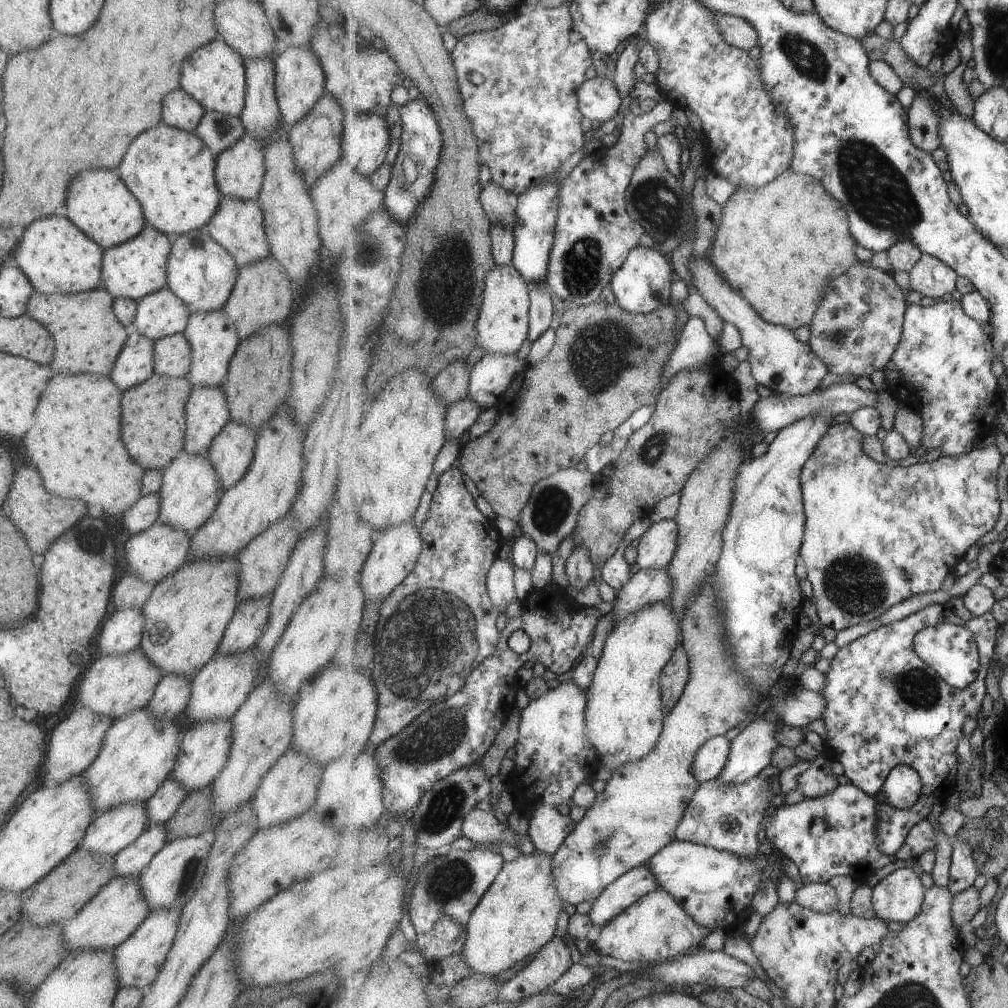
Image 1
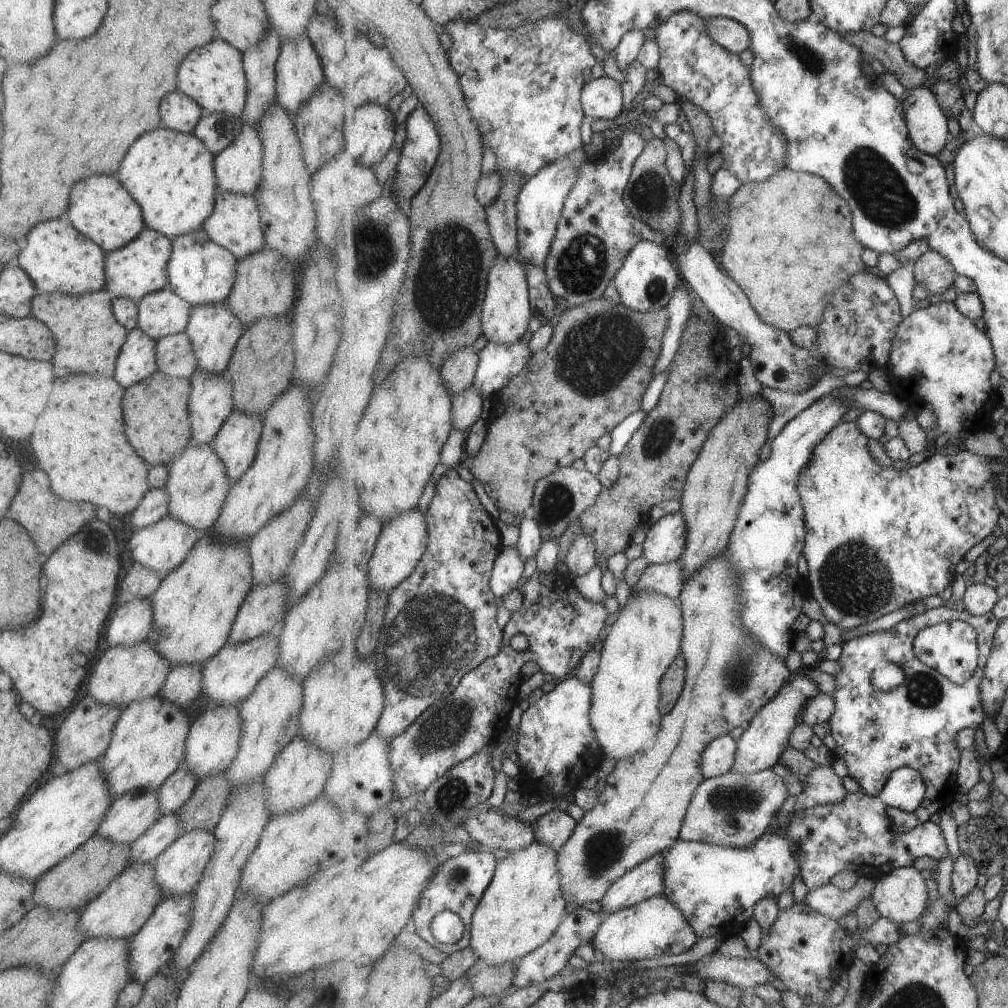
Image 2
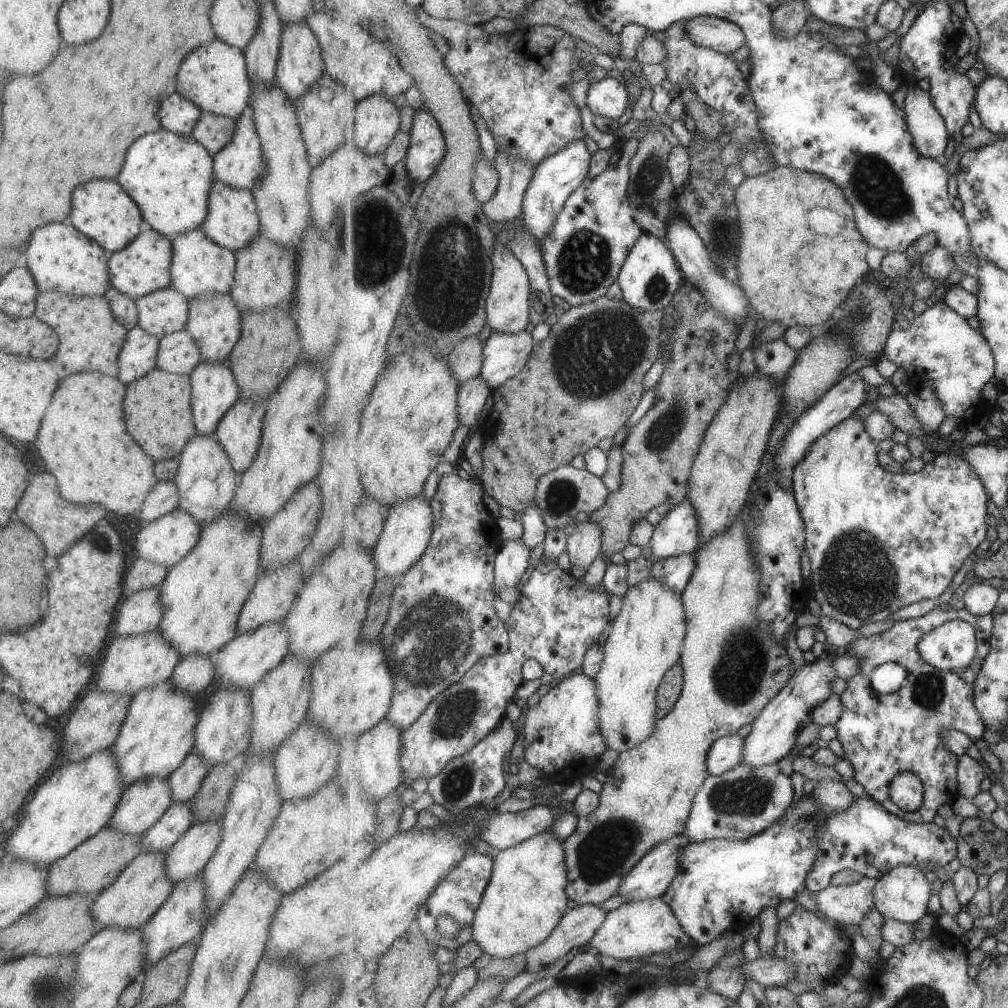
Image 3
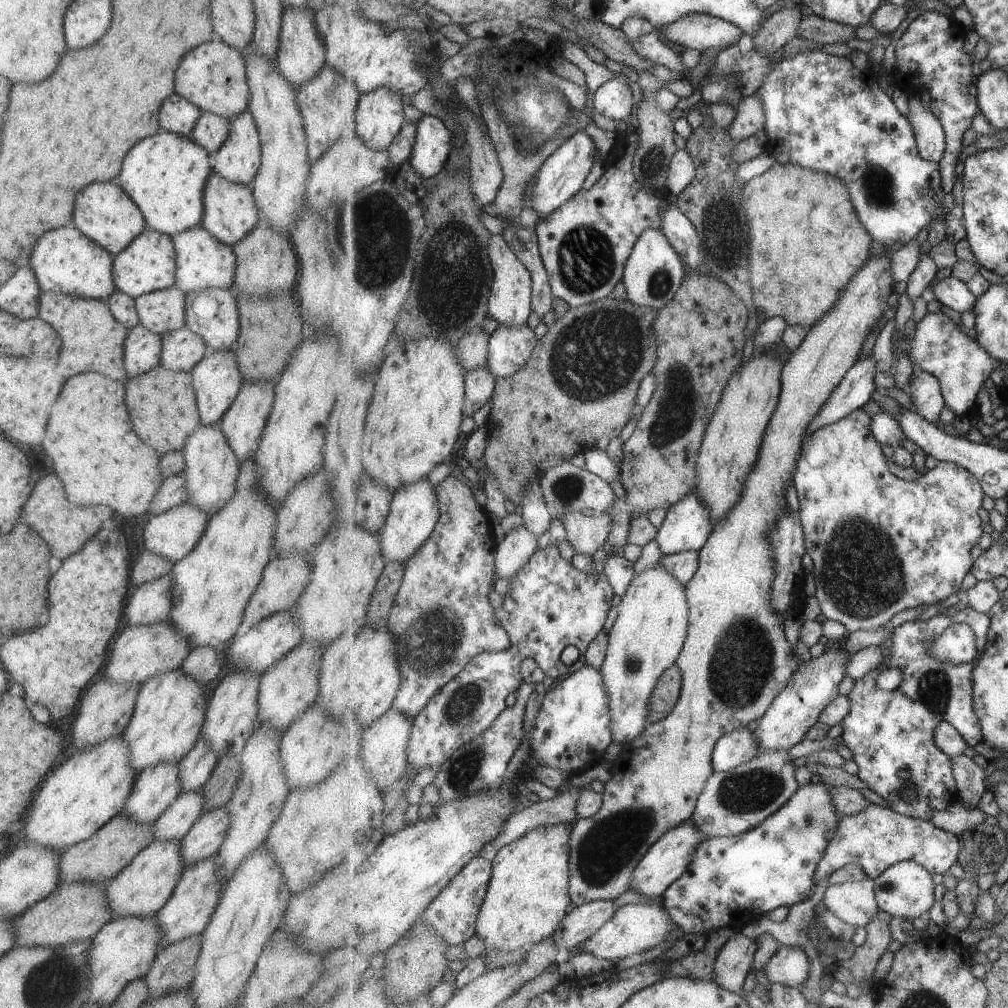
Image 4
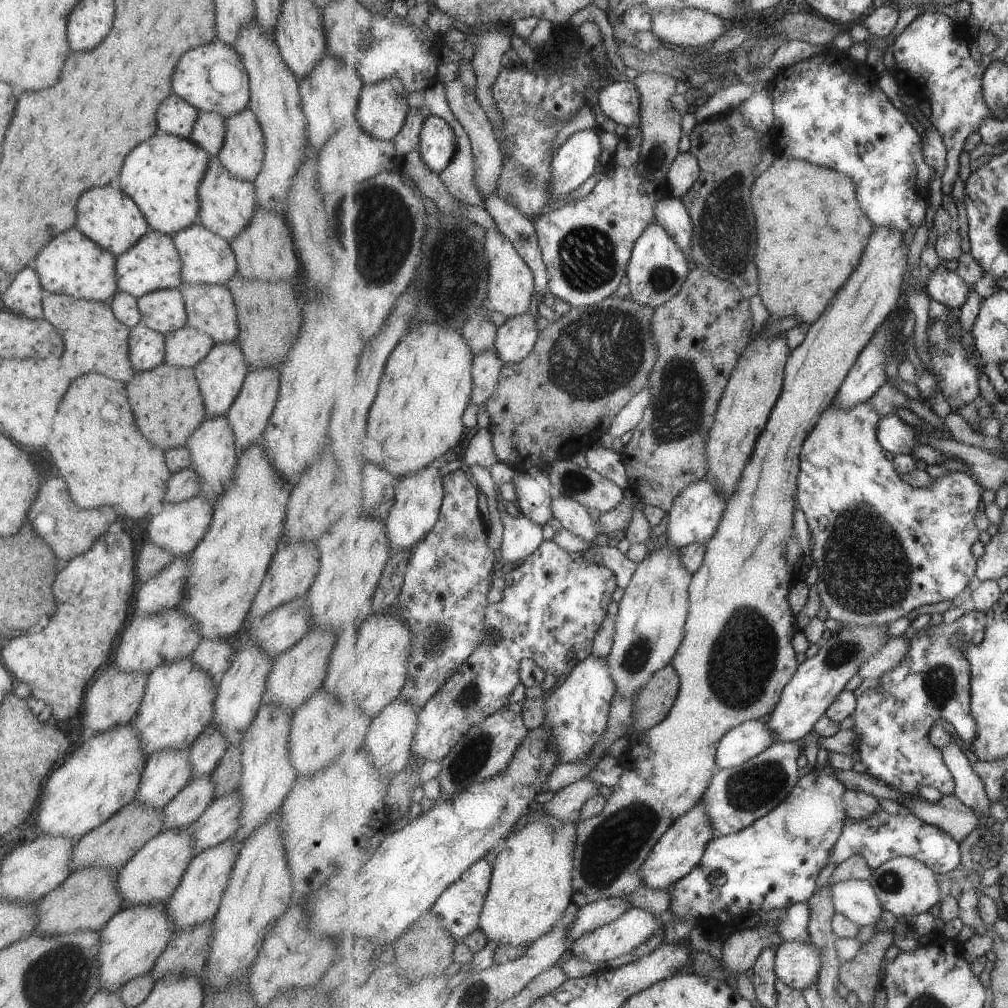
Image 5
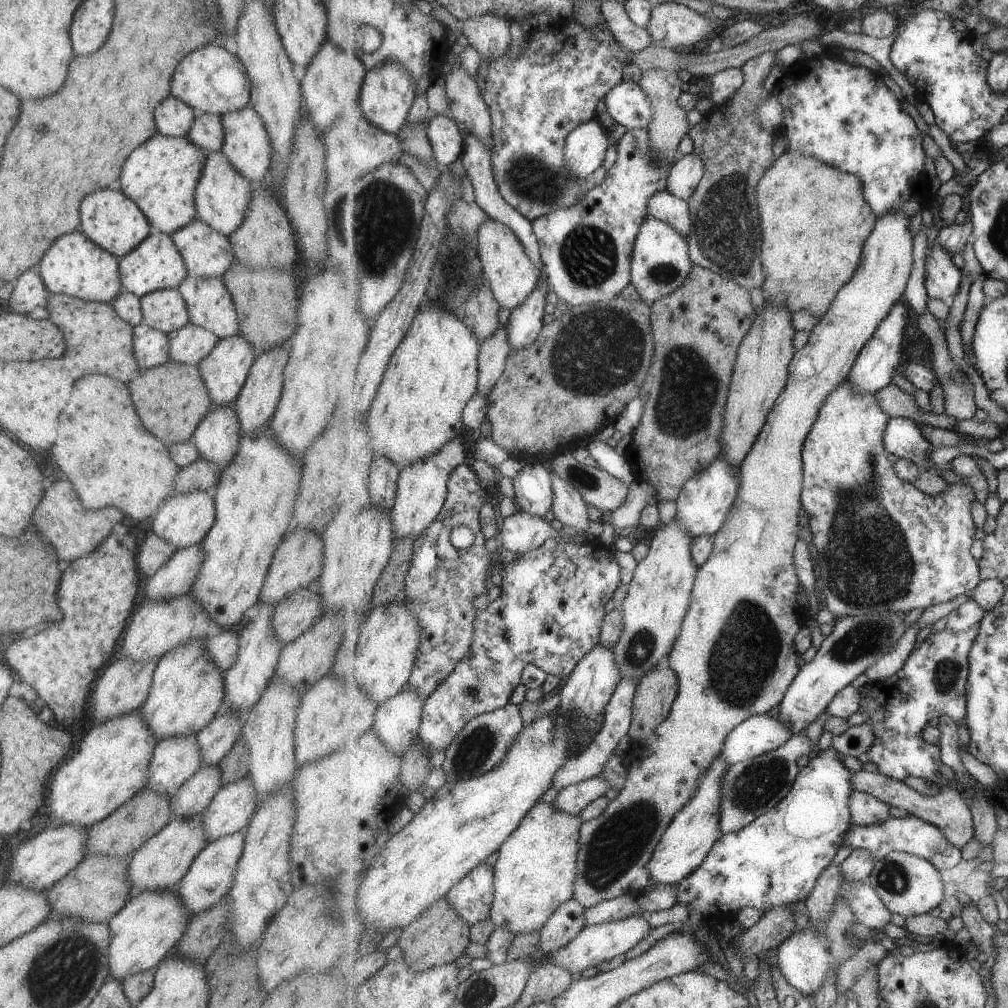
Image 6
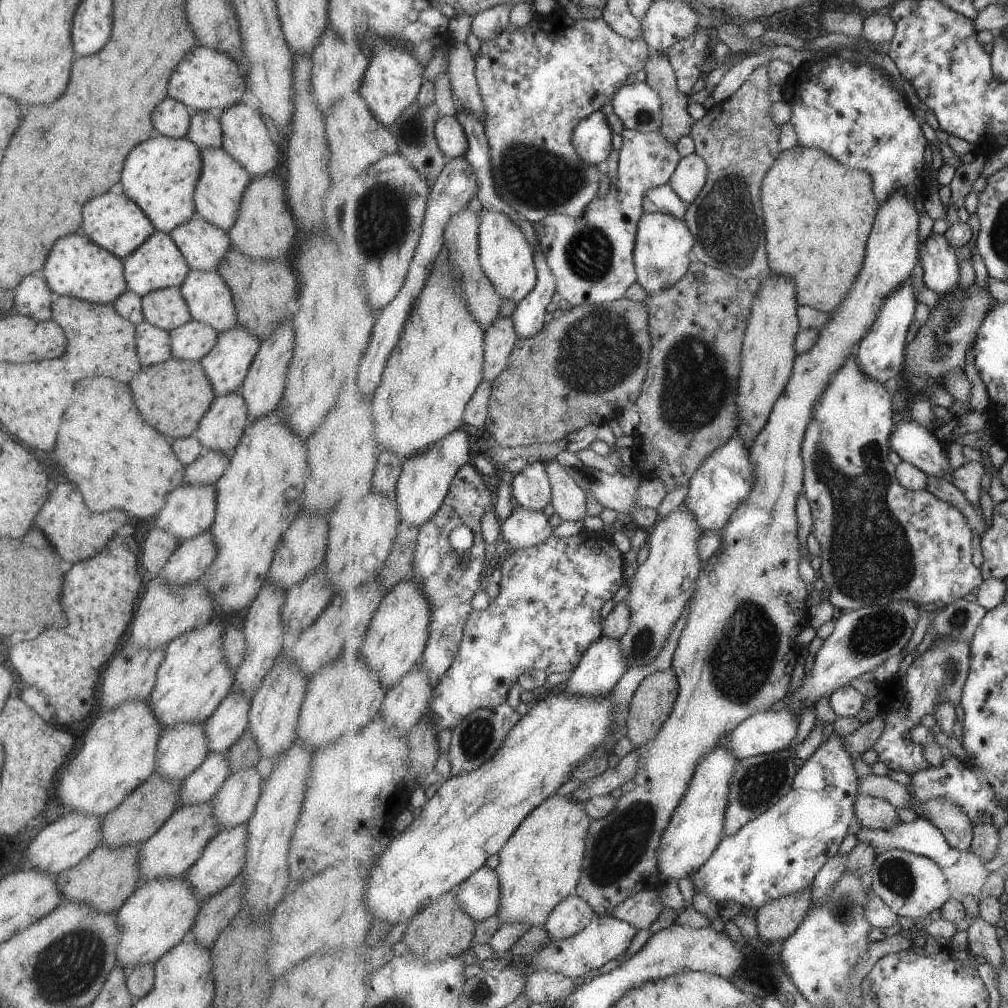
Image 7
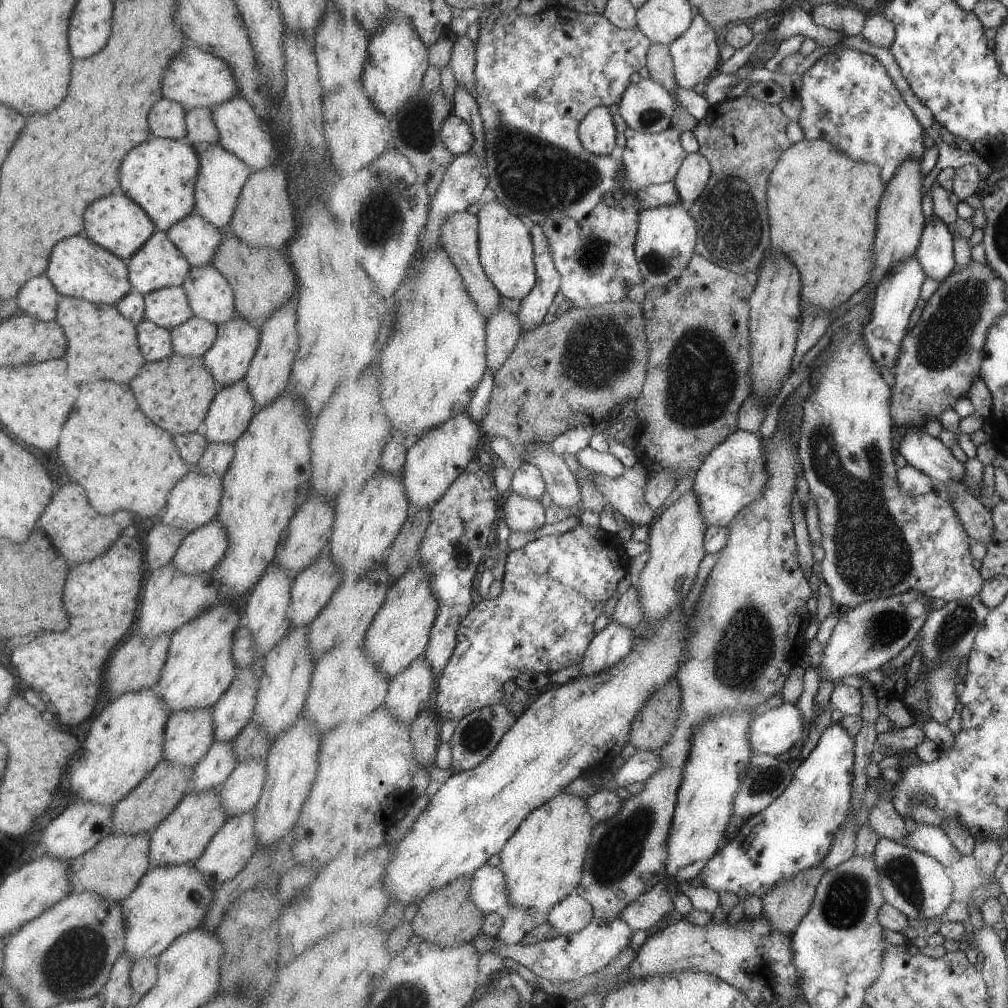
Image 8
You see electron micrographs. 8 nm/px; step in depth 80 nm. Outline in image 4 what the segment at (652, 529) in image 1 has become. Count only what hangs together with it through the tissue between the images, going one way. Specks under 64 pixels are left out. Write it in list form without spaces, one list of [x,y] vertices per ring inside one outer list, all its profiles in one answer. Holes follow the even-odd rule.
[[[689,491],[667,513],[663,526],[655,540],[661,555],[672,555],[688,550],[700,551],[712,534],[713,522],[710,508],[700,496]]]

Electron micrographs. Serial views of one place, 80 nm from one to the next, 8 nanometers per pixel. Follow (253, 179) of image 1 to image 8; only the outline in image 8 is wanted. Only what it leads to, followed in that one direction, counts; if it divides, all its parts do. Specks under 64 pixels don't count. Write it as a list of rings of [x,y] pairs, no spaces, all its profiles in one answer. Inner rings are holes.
[[[239,94],[233,95],[229,101],[217,104],[210,109],[213,124],[218,130],[218,143],[239,160],[242,160],[251,171],[273,165],[277,156],[275,144],[269,130],[261,122],[252,106]]]

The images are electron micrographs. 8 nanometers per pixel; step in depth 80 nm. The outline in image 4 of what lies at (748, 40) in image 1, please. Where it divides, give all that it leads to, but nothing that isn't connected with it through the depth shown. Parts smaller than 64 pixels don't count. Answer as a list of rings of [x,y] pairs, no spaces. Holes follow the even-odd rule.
[[[705,13],[685,15],[658,30],[673,43],[683,48],[694,48],[701,53],[711,49],[719,52],[737,44],[744,33],[735,23]]]

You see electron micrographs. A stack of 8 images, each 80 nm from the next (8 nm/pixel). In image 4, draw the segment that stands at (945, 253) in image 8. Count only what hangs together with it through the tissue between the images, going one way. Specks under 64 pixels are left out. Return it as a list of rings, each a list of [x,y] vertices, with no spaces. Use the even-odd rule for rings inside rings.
[[[952,275],[937,281],[932,286],[932,290],[939,303],[958,311],[960,314],[967,312],[967,310],[973,311],[978,301],[978,296],[973,294],[969,285]]]

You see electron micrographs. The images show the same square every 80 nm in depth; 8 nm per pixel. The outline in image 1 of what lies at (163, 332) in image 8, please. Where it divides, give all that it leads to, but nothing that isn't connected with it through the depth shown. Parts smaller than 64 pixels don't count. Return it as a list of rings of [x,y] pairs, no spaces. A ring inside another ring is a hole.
[[[136,330],[129,331],[109,374],[113,384],[125,390],[147,380],[154,373],[153,353],[154,341]]]

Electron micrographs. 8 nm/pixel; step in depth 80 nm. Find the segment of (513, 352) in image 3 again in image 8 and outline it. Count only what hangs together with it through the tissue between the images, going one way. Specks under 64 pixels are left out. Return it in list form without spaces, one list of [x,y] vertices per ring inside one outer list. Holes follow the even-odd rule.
[[[542,224],[530,225],[535,248],[537,282],[533,290],[521,300],[517,310],[524,330],[538,327],[553,304],[553,296],[561,290],[562,278],[557,270],[550,238]]]

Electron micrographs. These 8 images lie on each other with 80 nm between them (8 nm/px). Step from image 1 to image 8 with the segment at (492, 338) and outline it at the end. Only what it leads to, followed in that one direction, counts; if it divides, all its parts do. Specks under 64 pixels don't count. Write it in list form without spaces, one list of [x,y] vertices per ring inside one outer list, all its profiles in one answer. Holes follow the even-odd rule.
[[[501,201],[483,203],[478,211],[480,259],[487,276],[495,283],[503,298],[522,300],[536,286],[536,259],[530,223],[513,214]]]

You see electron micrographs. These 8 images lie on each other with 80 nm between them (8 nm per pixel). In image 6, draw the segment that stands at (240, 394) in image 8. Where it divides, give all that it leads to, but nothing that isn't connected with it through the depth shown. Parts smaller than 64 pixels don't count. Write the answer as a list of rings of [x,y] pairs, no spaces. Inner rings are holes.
[[[229,402],[221,408],[212,408],[199,422],[190,441],[198,458],[219,468],[219,476],[237,453],[239,438],[235,408]]]

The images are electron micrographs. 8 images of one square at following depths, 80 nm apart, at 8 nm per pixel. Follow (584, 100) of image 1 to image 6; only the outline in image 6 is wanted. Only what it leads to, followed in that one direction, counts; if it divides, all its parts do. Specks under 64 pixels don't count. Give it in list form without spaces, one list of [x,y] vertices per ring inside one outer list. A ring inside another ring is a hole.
[[[624,81],[604,99],[607,112],[619,124],[629,129],[649,129],[653,121],[653,102],[646,87]]]

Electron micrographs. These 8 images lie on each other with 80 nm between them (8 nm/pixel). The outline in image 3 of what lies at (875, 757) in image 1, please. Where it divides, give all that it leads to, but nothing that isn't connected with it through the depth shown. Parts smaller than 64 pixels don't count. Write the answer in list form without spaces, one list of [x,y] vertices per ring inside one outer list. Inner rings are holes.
[[[941,606],[922,617],[897,621],[888,631],[881,634],[871,635],[868,638],[857,638],[846,653],[860,658],[862,663],[858,674],[847,679],[848,687],[840,695],[845,711],[835,724],[837,738],[842,743],[844,758],[850,762],[855,770],[855,780],[865,788],[871,797],[881,802],[886,810],[900,816],[903,820],[911,821],[912,823],[932,823],[933,818],[939,814],[939,806],[952,804],[960,795],[958,789],[958,764],[960,763],[960,757],[944,745],[942,734],[949,729],[955,729],[967,733],[975,742],[978,739],[982,739],[985,730],[989,729],[976,707],[976,678],[981,668],[983,668],[985,659],[990,654],[990,640],[992,639],[994,622],[995,617],[993,613],[974,615],[966,608],[951,610]],[[955,619],[970,622],[977,629],[978,634],[977,662],[971,663],[971,666],[966,668],[962,674],[934,667],[923,660],[918,649],[919,641],[924,634]],[[889,661],[903,665],[907,669],[908,675],[901,690],[883,694],[877,692],[870,682],[876,667]],[[905,771],[917,774],[924,782],[925,787],[923,804],[919,810],[913,812],[901,810],[890,800],[891,796],[889,796],[891,782],[897,775]]]

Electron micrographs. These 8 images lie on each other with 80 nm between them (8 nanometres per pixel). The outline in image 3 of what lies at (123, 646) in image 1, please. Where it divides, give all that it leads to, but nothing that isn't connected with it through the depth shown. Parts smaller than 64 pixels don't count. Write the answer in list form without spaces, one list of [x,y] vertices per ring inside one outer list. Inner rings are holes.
[[[159,586],[131,593],[114,616],[115,637],[143,634],[157,629],[162,615]]]

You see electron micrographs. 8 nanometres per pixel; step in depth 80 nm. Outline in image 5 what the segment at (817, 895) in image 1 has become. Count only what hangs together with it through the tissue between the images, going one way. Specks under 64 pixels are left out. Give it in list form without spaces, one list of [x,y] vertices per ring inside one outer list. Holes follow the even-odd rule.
[[[869,880],[839,881],[832,888],[836,912],[860,928],[873,929],[885,912]]]

